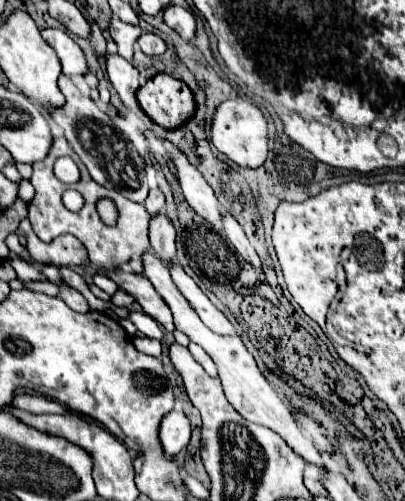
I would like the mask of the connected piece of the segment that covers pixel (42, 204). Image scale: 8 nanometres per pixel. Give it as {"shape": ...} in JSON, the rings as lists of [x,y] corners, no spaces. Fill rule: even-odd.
{"shape":[[[53,125],[53,127],[51,127],[51,133],[53,133],[53,145],[51,145],[45,161],[37,161],[37,163],[31,165],[31,167],[33,167],[31,183],[33,183],[33,187],[35,187],[35,199],[33,199],[31,205],[29,205],[29,215],[27,215],[27,217],[29,217],[29,221],[31,221],[31,225],[33,225],[33,231],[37,233],[37,237],[39,237],[41,241],[49,243],[51,239],[55,239],[55,237],[59,237],[59,235],[63,235],[63,233],[71,233],[73,237],[77,237],[77,239],[87,247],[87,251],[89,251],[89,267],[87,267],[87,271],[91,271],[91,273],[113,271],[113,269],[117,269],[119,265],[127,263],[133,255],[141,255],[143,251],[147,251],[147,249],[149,249],[149,237],[147,237],[147,233],[149,233],[149,213],[145,211],[145,207],[139,205],[139,203],[127,201],[125,197],[121,197],[121,193],[117,193],[117,191],[113,191],[113,189],[105,189],[105,187],[97,185],[97,183],[89,177],[87,169],[85,169],[85,165],[81,163],[81,159],[77,157],[77,153],[73,153],[73,149],[71,149],[69,143],[65,141],[65,137],[61,137],[61,129],[57,129],[57,127]],[[61,155],[69,155],[69,157],[77,163],[77,167],[79,167],[79,171],[81,171],[81,179],[79,179],[77,183],[73,183],[73,185],[61,183],[61,181],[55,177],[55,173],[53,173],[53,163],[55,163],[55,159],[61,157]],[[67,189],[75,189],[75,191],[79,191],[79,193],[83,195],[85,205],[83,205],[81,211],[73,213],[73,211],[69,211],[69,209],[63,205],[61,195],[63,195],[63,191],[67,191]],[[103,197],[113,199],[113,203],[115,203],[115,207],[117,207],[119,217],[117,217],[117,223],[115,223],[113,227],[105,225],[105,223],[101,221],[97,209],[95,209],[97,201],[103,199]]]}

